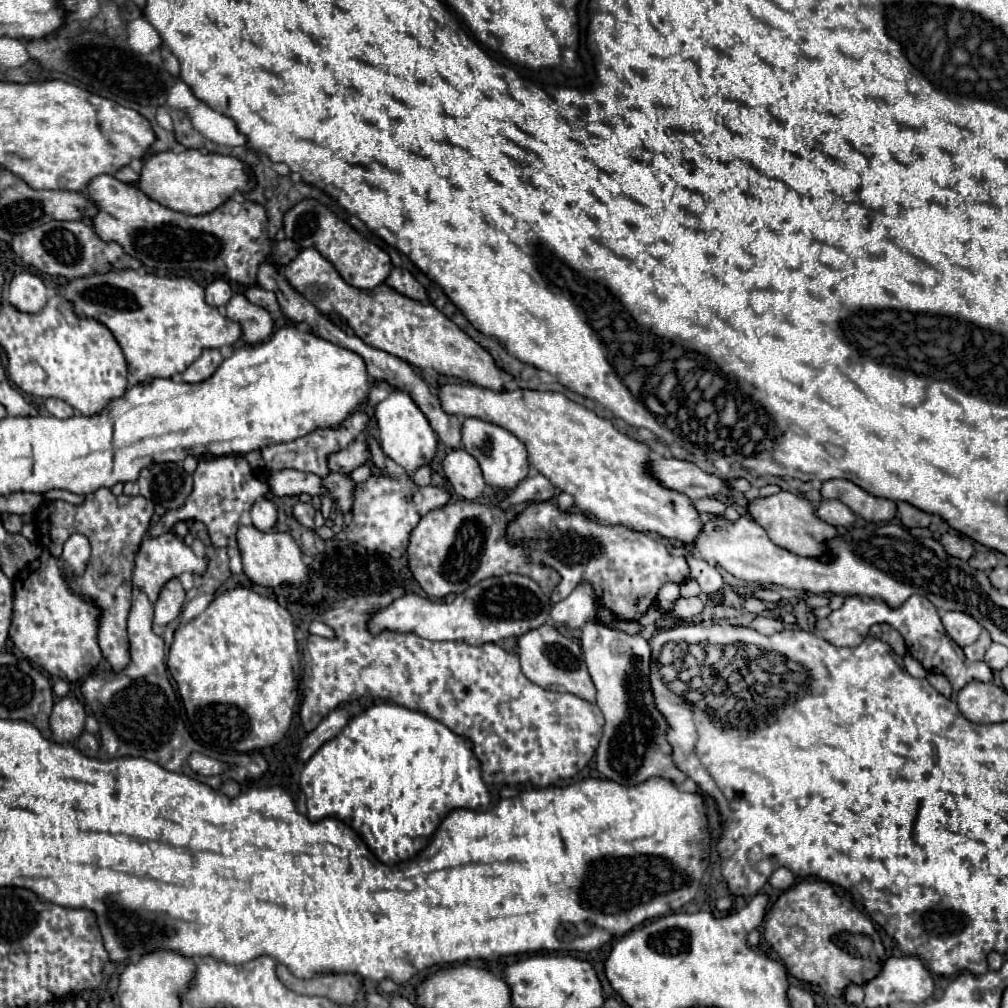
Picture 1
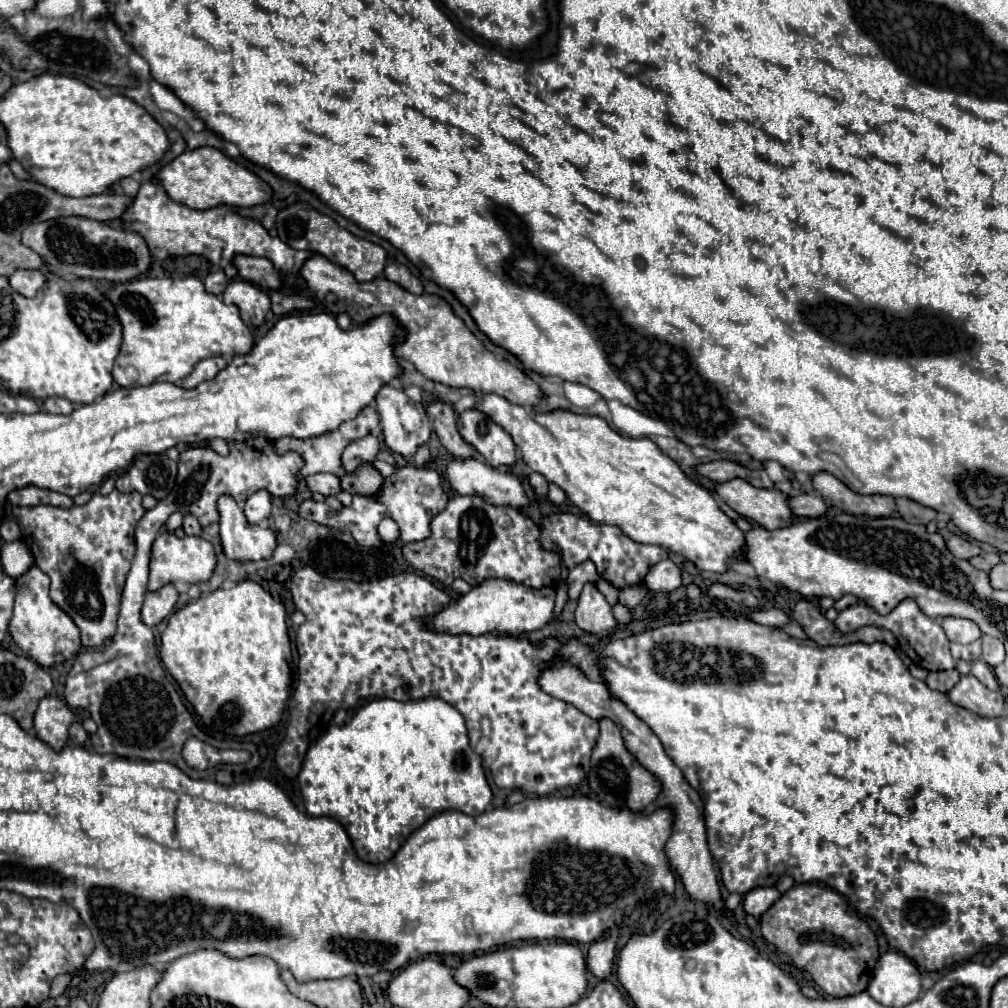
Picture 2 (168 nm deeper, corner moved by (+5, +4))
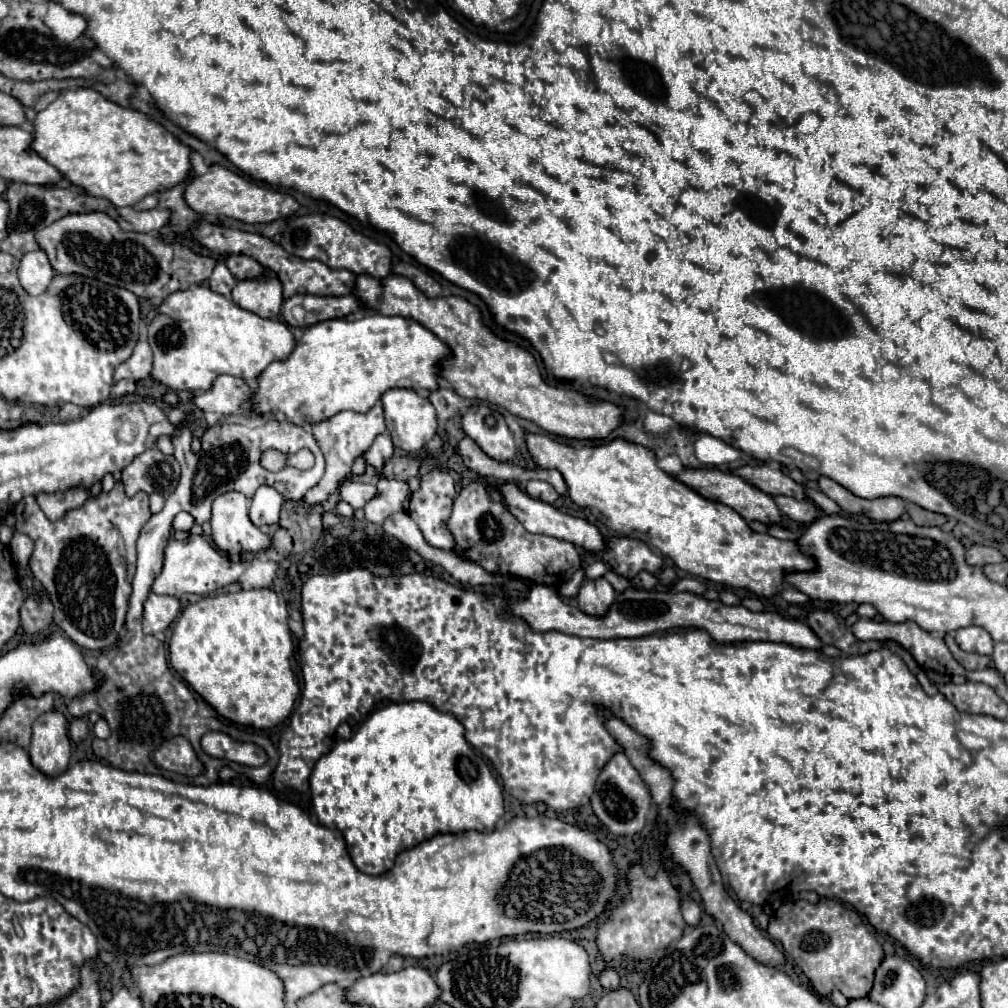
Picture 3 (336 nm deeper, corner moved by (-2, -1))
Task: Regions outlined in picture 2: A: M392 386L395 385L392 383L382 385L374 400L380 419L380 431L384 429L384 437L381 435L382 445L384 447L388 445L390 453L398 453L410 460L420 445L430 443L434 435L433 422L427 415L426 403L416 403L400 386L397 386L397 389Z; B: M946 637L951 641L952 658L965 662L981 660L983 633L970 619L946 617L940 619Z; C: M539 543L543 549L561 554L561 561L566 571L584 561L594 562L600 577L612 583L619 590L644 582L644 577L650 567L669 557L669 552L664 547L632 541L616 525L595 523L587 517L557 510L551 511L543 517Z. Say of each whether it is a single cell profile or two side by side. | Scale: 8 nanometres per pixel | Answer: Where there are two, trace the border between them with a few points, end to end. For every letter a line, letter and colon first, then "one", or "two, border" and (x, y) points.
A: one
B: two, border (980, 639), (978, 638), (967, 644), (951, 642)
C: one

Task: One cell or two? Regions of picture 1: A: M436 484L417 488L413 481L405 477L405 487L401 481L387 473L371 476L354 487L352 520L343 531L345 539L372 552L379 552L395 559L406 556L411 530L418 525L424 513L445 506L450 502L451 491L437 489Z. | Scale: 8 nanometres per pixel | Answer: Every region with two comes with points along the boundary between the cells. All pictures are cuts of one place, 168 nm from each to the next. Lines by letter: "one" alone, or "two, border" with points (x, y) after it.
A: one

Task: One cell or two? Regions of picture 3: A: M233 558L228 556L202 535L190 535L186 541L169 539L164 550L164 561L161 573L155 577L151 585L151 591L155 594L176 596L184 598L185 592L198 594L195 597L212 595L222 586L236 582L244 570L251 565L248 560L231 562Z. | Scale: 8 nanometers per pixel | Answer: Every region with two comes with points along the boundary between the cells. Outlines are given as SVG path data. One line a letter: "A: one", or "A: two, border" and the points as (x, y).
A: one

